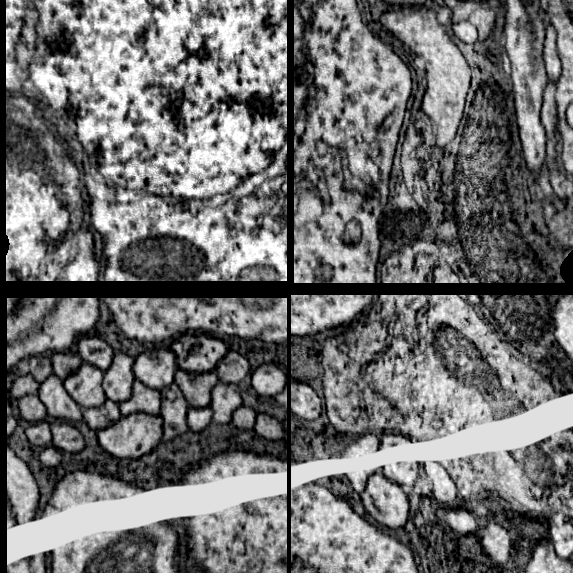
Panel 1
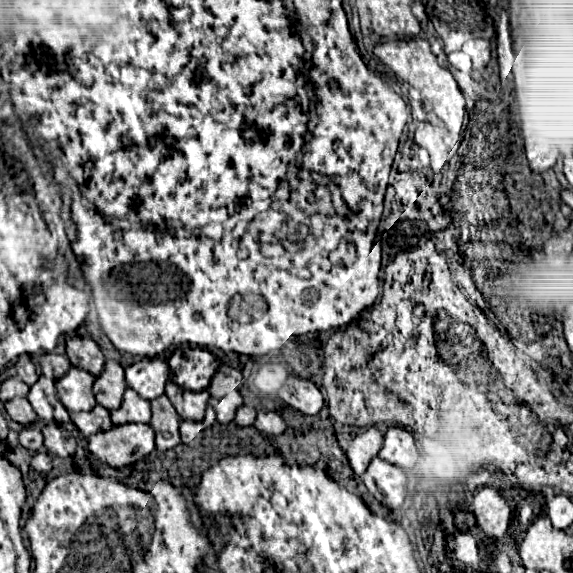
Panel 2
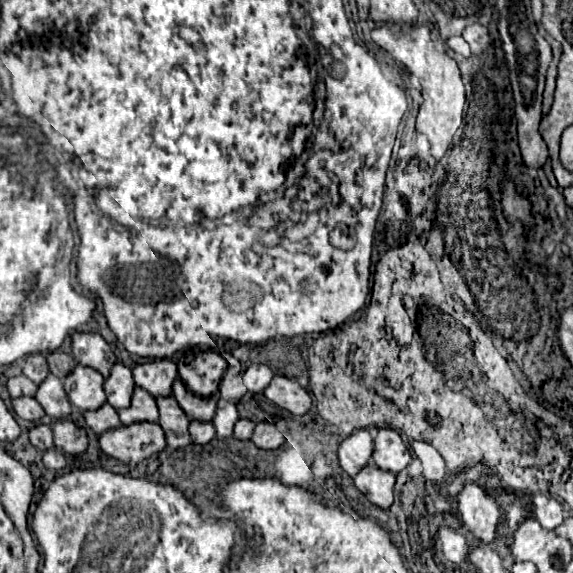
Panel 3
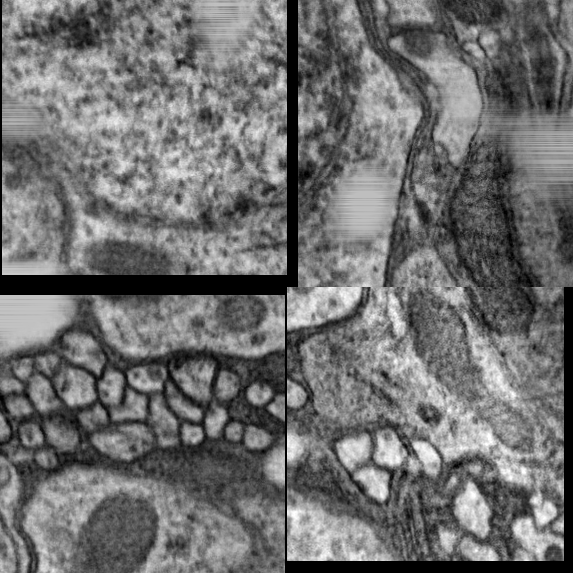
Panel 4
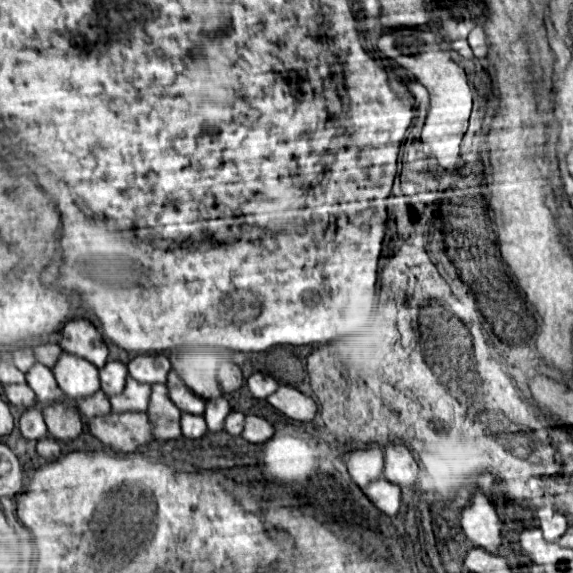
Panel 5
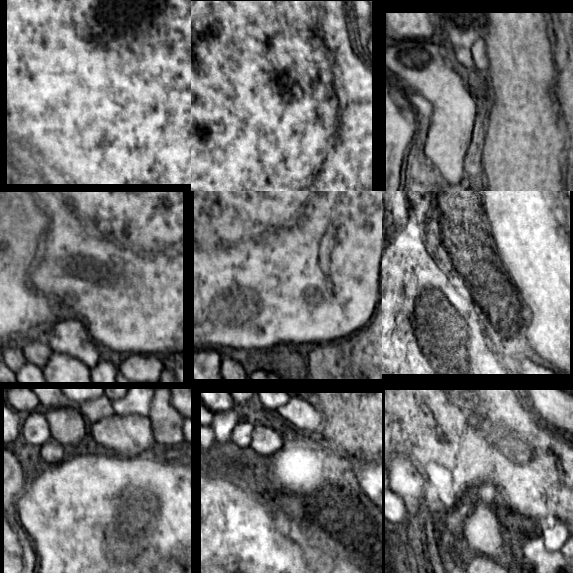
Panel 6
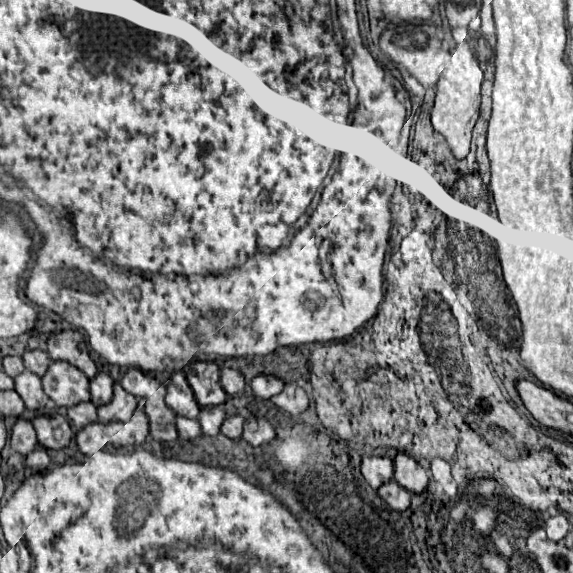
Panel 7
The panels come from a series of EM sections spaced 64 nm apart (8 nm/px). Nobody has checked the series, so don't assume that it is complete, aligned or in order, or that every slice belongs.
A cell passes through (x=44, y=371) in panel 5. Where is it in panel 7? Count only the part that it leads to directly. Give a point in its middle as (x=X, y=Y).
(x=29, y=386)

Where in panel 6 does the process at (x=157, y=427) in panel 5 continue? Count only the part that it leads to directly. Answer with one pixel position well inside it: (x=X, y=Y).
(x=167, y=425)

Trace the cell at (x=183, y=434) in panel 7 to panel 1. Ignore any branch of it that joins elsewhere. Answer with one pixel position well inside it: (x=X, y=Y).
(x=198, y=419)

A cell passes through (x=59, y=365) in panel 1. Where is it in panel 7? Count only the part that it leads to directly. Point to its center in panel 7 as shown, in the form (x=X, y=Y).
(x=38, y=362)

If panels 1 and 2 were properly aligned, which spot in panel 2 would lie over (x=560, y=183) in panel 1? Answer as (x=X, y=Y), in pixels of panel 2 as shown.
(x=562, y=194)

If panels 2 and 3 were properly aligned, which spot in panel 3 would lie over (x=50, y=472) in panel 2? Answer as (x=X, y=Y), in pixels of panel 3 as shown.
(x=61, y=472)

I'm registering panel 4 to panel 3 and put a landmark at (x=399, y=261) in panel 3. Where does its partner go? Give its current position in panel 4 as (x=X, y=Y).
(x=416, y=268)

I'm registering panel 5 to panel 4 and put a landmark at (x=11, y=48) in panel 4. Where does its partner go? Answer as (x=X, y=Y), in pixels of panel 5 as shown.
(x=9, y=60)

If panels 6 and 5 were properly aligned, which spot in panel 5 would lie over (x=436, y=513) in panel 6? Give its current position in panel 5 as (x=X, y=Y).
(x=434, y=506)

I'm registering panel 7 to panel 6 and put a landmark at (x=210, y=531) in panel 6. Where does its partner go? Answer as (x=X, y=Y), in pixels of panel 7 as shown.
(x=201, y=524)

